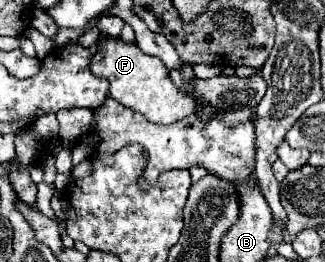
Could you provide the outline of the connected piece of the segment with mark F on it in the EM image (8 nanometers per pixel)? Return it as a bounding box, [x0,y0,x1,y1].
[91,34,197,124]

